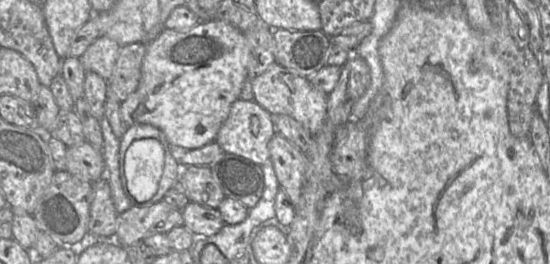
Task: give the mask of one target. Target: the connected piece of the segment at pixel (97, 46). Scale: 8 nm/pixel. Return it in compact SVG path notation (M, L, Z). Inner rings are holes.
M100 35L79 57L86 71L98 74L103 79L109 79L118 58L121 45L107 36Z

